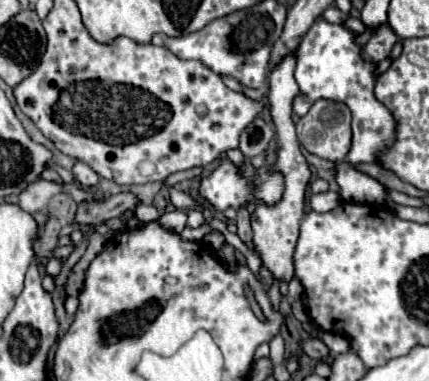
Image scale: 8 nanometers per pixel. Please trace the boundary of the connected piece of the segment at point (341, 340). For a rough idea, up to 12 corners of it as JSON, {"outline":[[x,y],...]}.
{"outline":[[326,332],[320,339],[332,355],[351,347],[349,338]]}

